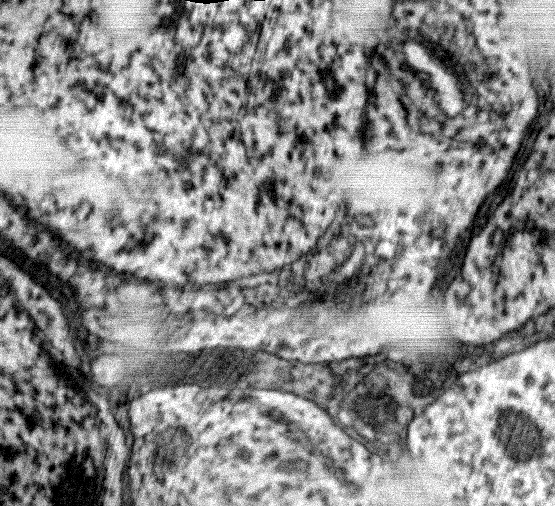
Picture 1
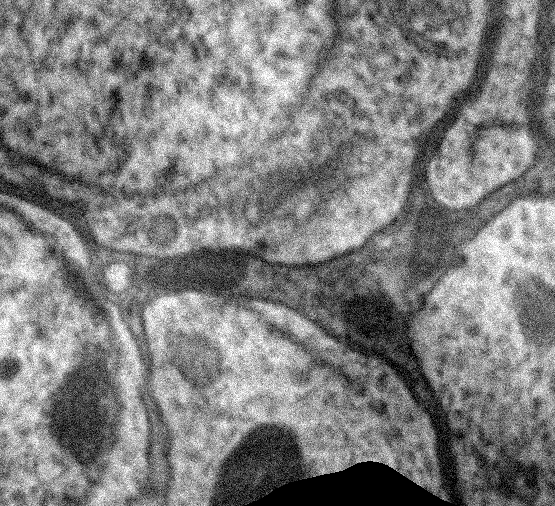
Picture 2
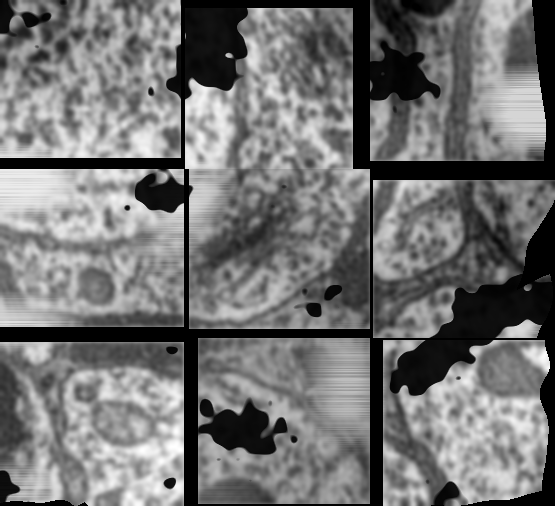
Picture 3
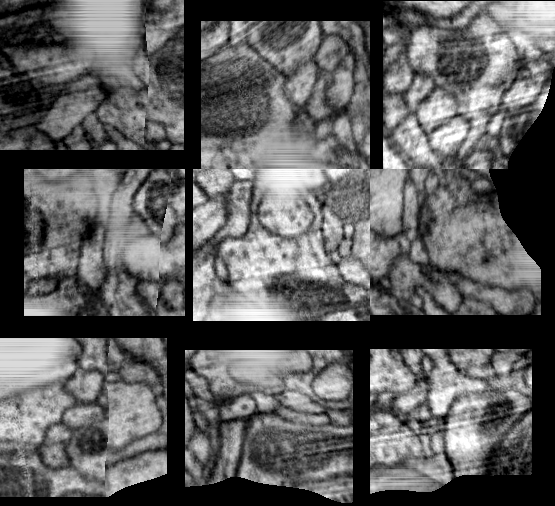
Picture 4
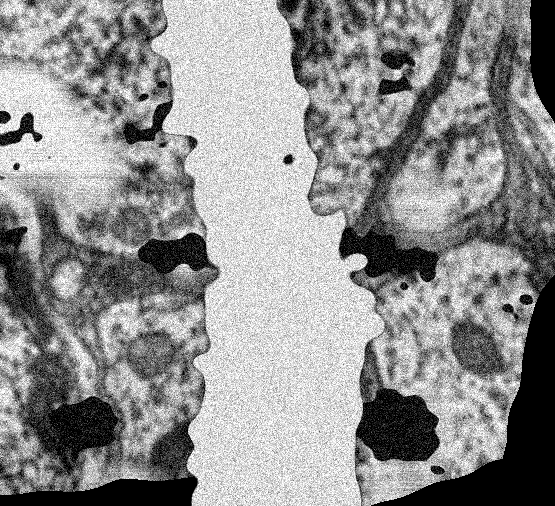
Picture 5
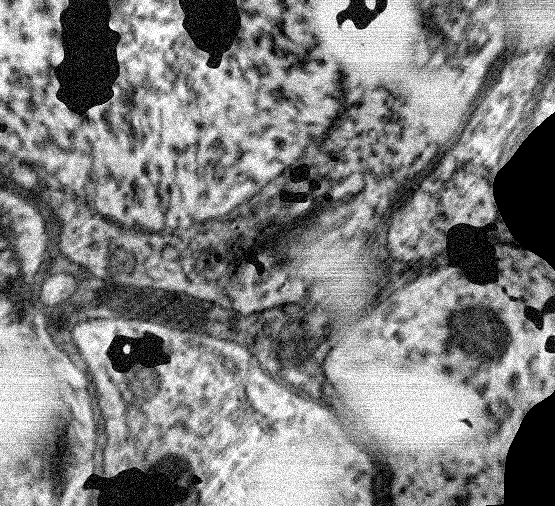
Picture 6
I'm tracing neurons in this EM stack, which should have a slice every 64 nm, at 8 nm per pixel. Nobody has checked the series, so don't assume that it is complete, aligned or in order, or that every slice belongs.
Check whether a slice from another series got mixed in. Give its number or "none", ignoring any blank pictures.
4

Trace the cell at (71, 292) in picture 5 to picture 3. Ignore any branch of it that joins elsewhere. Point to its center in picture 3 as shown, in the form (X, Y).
(38, 352)

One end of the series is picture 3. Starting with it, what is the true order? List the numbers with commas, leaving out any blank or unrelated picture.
3, 5, 2, 1, 6

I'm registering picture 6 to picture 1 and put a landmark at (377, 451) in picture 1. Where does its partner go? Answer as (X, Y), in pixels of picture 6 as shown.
(299, 393)

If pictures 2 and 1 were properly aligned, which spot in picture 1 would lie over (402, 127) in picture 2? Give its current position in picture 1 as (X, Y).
(422, 244)

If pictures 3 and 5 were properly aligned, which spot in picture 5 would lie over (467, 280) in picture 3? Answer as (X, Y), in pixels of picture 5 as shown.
(500, 235)

